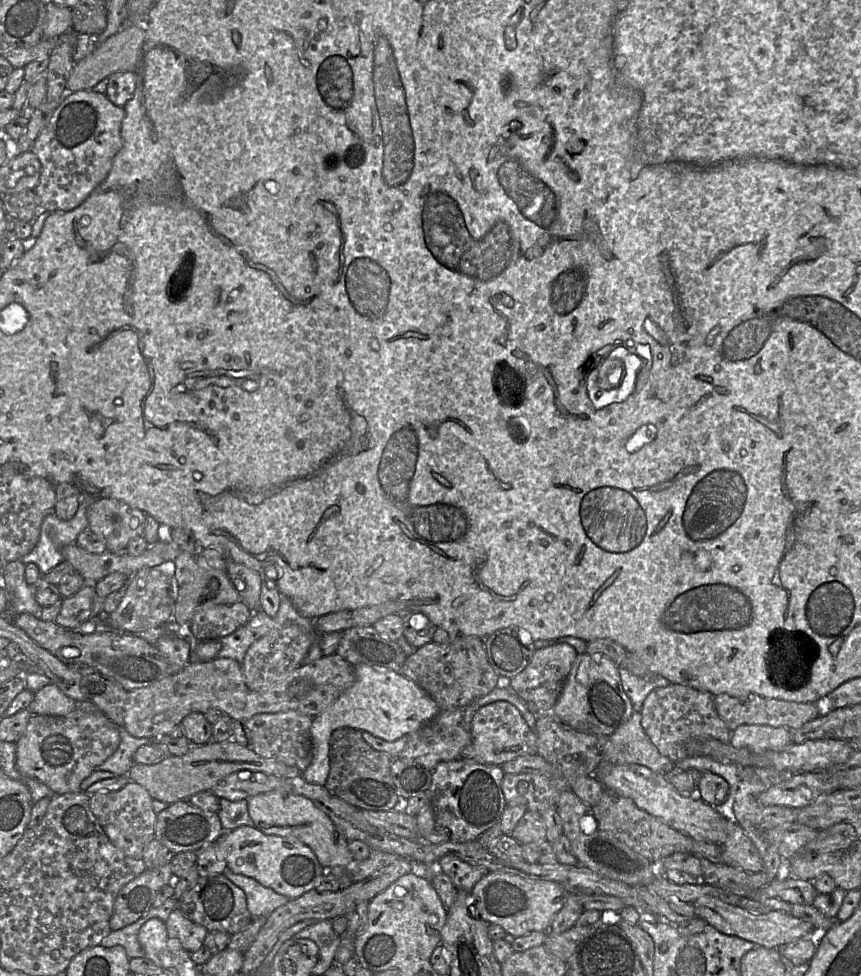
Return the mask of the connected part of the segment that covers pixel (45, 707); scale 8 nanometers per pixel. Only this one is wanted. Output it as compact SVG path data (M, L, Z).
M51 683L34 692L34 699L26 710L32 715L66 716L77 709L99 710L91 701L77 702Z

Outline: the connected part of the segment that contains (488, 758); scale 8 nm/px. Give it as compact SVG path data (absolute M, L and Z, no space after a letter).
M497 701L480 707L471 722L471 743L461 759L480 764L501 766L519 756L537 754L537 736L520 711L507 701Z

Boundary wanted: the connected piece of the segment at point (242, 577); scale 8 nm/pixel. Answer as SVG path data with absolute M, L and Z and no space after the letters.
M233 561L229 562L227 573L240 594L240 602L243 602L253 613L260 609L262 573Z

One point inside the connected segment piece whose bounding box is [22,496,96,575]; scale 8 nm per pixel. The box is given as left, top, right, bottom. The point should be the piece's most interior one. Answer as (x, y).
(55, 534)

